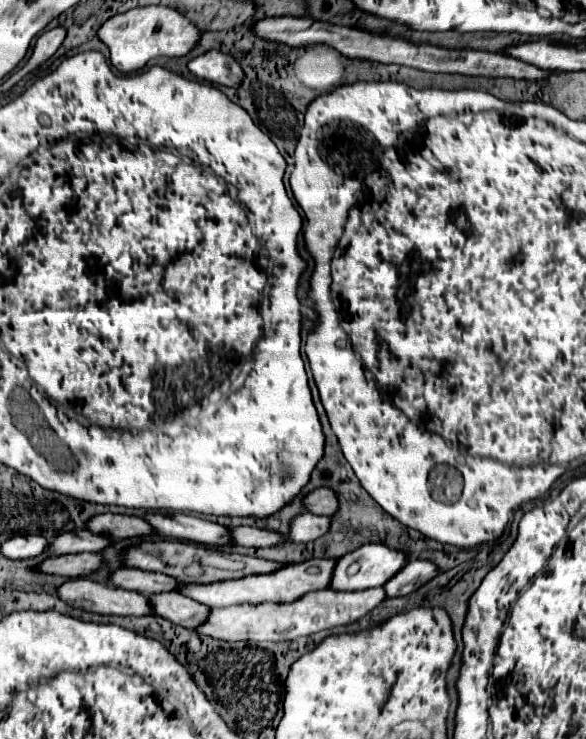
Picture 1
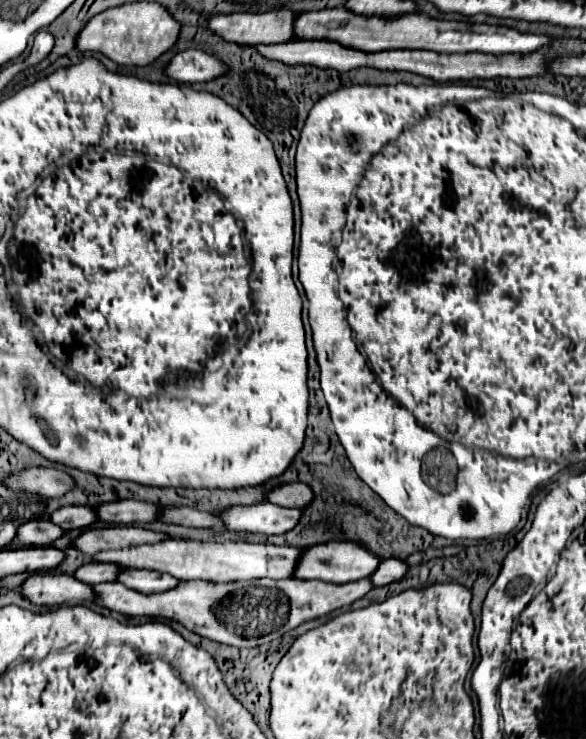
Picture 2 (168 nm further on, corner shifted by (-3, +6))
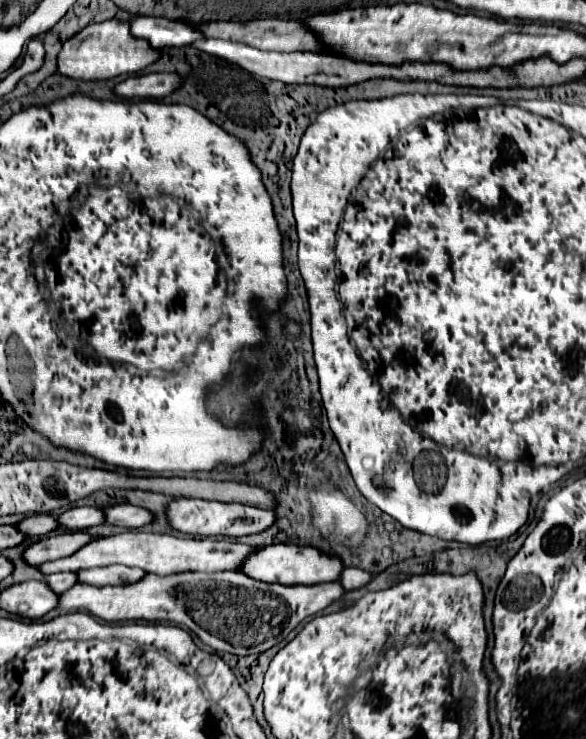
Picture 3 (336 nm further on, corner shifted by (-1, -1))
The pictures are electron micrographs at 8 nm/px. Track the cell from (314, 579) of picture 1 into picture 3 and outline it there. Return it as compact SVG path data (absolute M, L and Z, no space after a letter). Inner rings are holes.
M126 531L112 537L98 537L90 545L84 545L80 553L74 553L70 557L64 557L62 561L50 561L42 563L38 569L46 575L60 573L60 571L80 571L80 569L92 569L92 567L108 567L108 565L126 565L126 567L140 567L146 569L146 573L154 573L160 577L184 573L184 571L204 571L204 573L216 573L216 571L234 571L240 573L244 563L250 555L254 555L256 549L244 543L236 541L212 541L212 539L180 539L174 535L156 535L156 533L144 533L144 531Z

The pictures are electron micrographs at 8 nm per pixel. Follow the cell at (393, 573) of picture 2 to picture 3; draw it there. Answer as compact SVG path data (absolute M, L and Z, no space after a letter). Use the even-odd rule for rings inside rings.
M346 567L346 569L344 569L344 573L342 573L340 583L344 585L344 589L352 591L352 589L360 589L360 587L368 585L372 579L374 579L374 575L372 575L372 573L368 573L368 571L364 571L364 569Z

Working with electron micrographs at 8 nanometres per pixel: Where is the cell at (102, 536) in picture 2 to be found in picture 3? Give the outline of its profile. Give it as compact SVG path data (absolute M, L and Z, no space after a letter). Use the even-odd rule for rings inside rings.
M72 531L72 533L64 533L64 535L46 537L46 539L34 543L34 545L30 545L24 551L24 559L30 565L42 565L46 561L64 559L64 557L70 557L72 553L76 553L78 549L82 549L84 545L88 545L94 539L98 539L98 537L94 537L86 531Z

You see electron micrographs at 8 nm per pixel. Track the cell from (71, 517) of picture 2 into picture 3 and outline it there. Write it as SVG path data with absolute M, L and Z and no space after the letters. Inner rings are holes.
M30 515L22 523L18 523L18 527L24 529L24 533L30 537L42 537L56 531L60 523L54 515Z

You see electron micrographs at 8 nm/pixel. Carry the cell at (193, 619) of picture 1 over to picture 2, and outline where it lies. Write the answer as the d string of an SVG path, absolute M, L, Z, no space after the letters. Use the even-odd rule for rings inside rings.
M140 568L120 570L118 582L122 582L124 586L128 586L132 590L144 592L144 594L164 592L164 590L170 590L178 584L178 580L172 578L170 574L160 574L154 570L140 570Z

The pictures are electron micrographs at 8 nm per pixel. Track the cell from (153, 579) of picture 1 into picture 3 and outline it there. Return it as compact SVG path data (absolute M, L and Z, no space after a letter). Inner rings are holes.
M54 573L54 575L46 575L46 581L48 585L58 591L58 593L64 593L68 591L72 585L78 583L78 575L76 573Z

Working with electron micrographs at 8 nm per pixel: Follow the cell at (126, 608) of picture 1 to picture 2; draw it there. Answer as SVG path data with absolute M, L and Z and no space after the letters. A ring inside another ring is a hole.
M30 574L20 586L24 598L36 606L56 606L66 602L90 602L92 588L68 574Z

